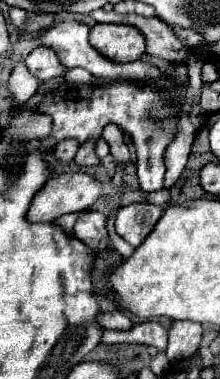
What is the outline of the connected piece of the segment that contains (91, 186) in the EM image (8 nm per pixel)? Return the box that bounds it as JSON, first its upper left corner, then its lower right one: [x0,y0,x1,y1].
[28,172,102,222]

